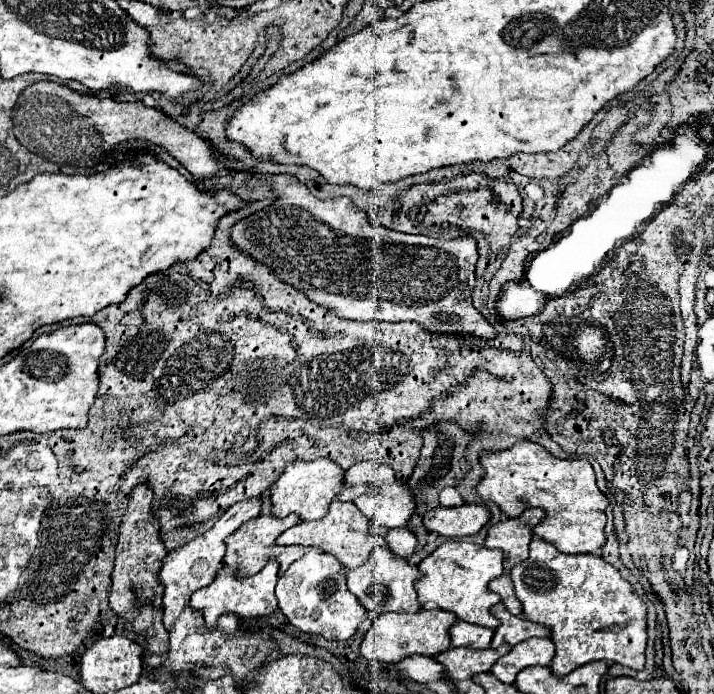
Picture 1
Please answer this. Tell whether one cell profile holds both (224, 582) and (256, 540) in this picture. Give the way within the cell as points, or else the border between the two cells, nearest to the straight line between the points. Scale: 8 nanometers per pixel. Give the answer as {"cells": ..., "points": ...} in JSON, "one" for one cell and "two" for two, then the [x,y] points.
{"cells":"two","points":[[224,565],[234,566],[239,577],[253,576],[260,572],[270,560],[274,559],[279,562],[279,577]]}

